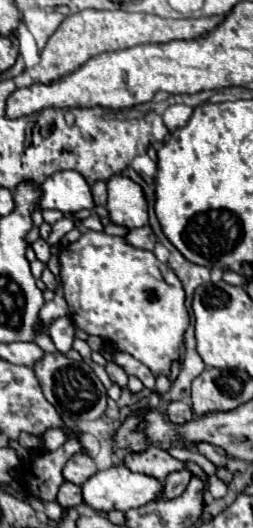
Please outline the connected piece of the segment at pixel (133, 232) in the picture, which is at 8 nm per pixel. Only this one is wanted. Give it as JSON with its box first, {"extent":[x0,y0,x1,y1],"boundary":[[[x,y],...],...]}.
{"extent":[124,225,156,251],"boundary":[[[144,225],[140,229],[130,229],[124,235],[124,241],[136,249],[146,249],[146,251],[152,251],[156,245],[156,237],[148,225]]]}

